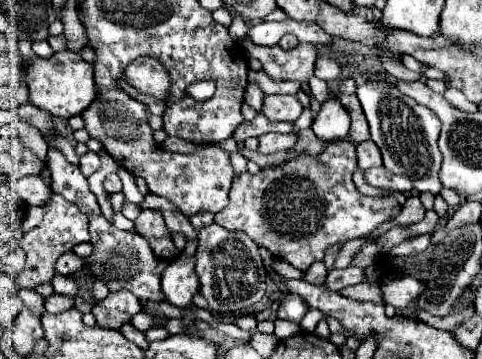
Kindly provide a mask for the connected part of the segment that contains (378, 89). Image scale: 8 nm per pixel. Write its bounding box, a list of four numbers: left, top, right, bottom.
[357,80,443,194]

